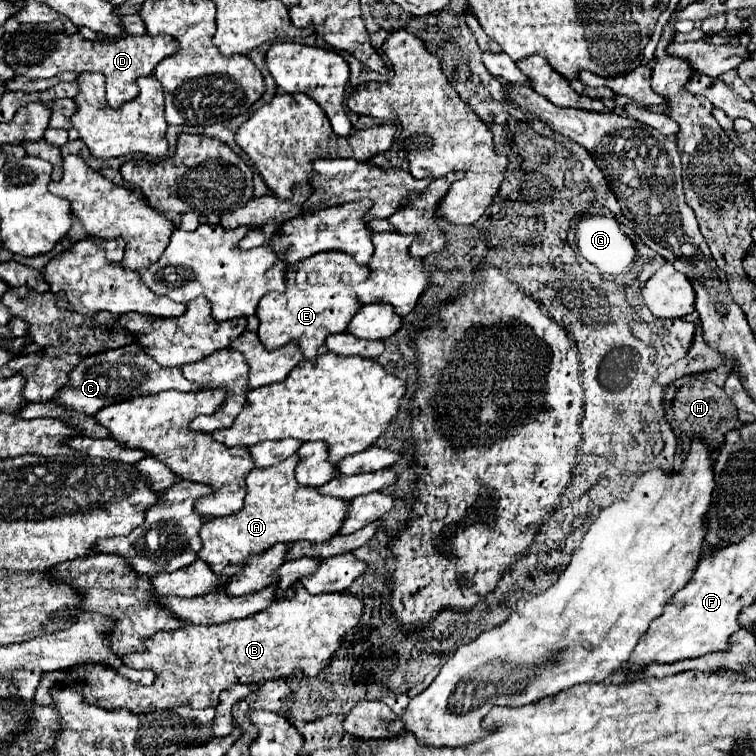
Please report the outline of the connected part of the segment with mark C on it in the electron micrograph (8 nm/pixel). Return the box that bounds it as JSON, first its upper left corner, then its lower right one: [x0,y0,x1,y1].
[53,344,203,416]

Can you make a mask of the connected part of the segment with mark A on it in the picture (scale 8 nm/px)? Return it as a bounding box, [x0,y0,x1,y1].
[197,454,347,578]

